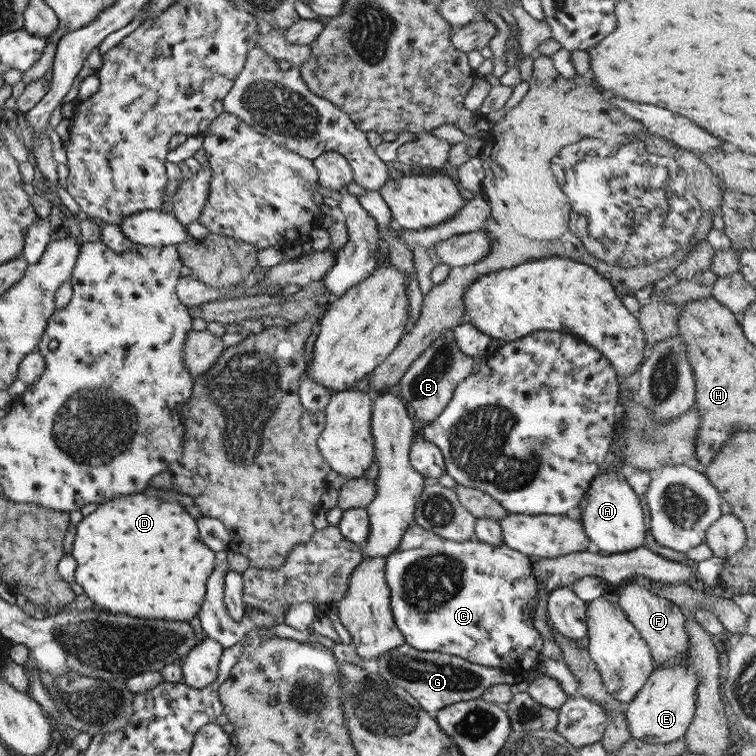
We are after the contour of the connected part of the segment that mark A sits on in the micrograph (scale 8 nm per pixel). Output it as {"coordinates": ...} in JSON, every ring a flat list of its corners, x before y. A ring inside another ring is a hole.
{"coordinates":[[603,470,598,473,589,488,585,490,581,524,585,535,592,547,602,554,629,552,643,547,645,524,643,524,643,510,639,498,627,484,625,476,620,472]]}

